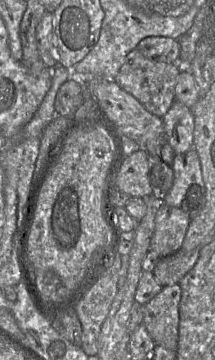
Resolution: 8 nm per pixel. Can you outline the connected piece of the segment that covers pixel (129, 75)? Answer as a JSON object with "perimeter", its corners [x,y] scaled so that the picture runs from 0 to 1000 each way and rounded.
{"perimeter":[[[637,133],[595,147],[530,225],[619,264],[698,314],[753,328],[814,281],[814,239],[837,203],[828,175],[716,169]]]}

